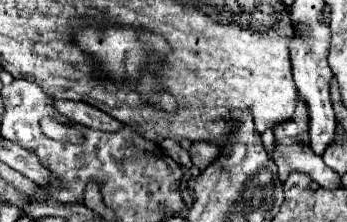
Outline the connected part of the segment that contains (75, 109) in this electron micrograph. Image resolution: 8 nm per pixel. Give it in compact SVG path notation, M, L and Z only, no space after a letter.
M57 99L55 101L55 107L61 115L69 117L71 121L75 123L81 123L85 127L91 127L91 129L99 129L99 131L121 131L123 123L117 121L115 117L99 111L97 107L91 107L89 103L83 103L83 101L65 101L65 99Z

